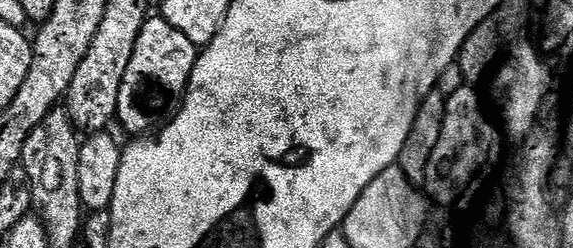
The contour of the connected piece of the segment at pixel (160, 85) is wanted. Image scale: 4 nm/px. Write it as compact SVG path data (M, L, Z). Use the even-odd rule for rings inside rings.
M161 16L147 17L120 70L114 92L116 122L119 122L130 136L145 135L142 134L145 130L153 131L167 117L171 109L170 97L183 93L184 83L195 57L196 47L192 40L188 40L188 36L184 36L184 32L172 28L172 24L168 24Z

